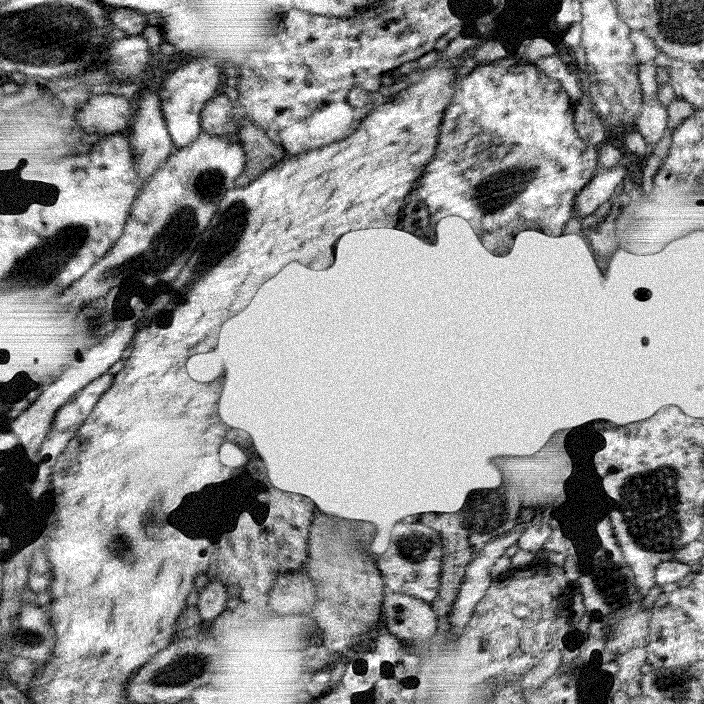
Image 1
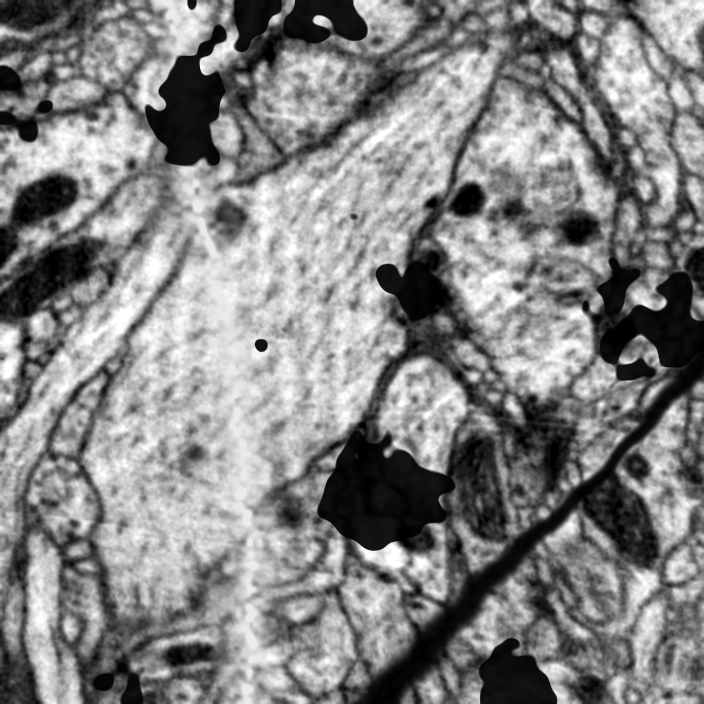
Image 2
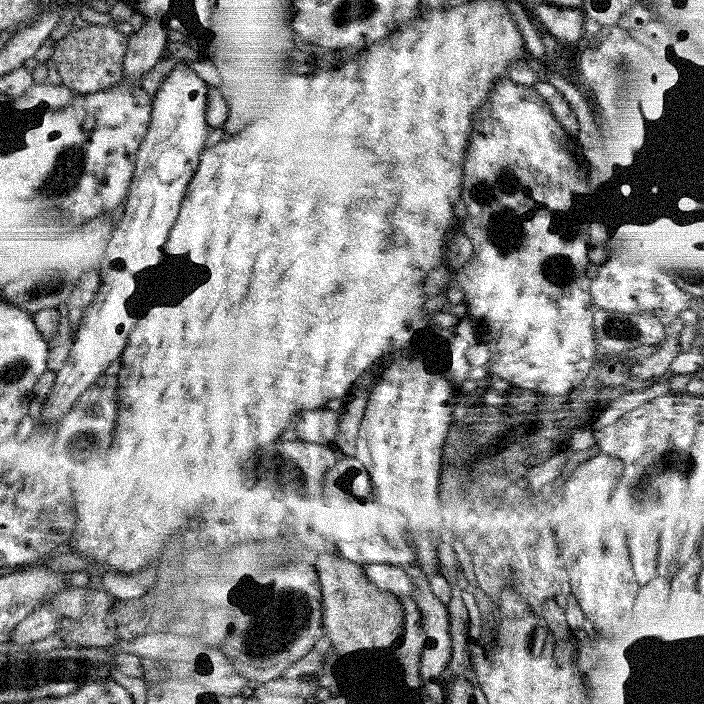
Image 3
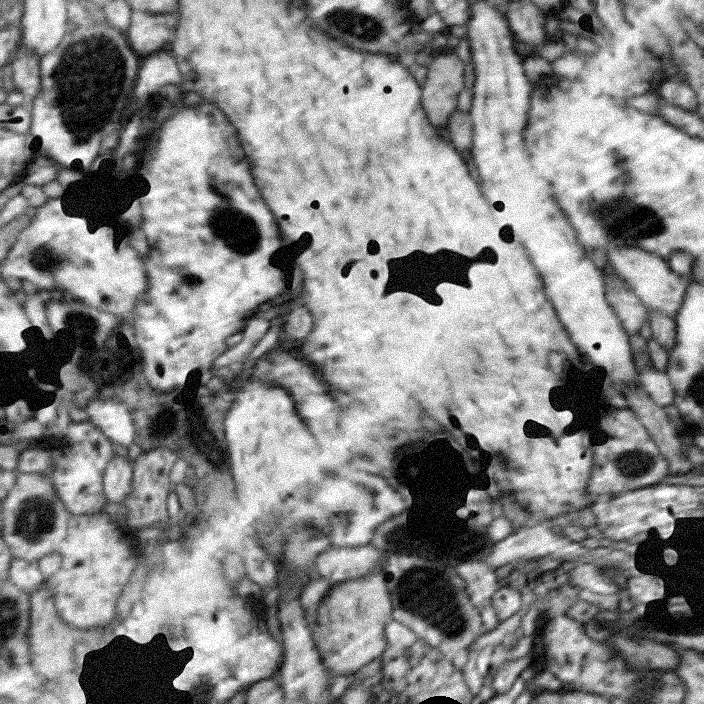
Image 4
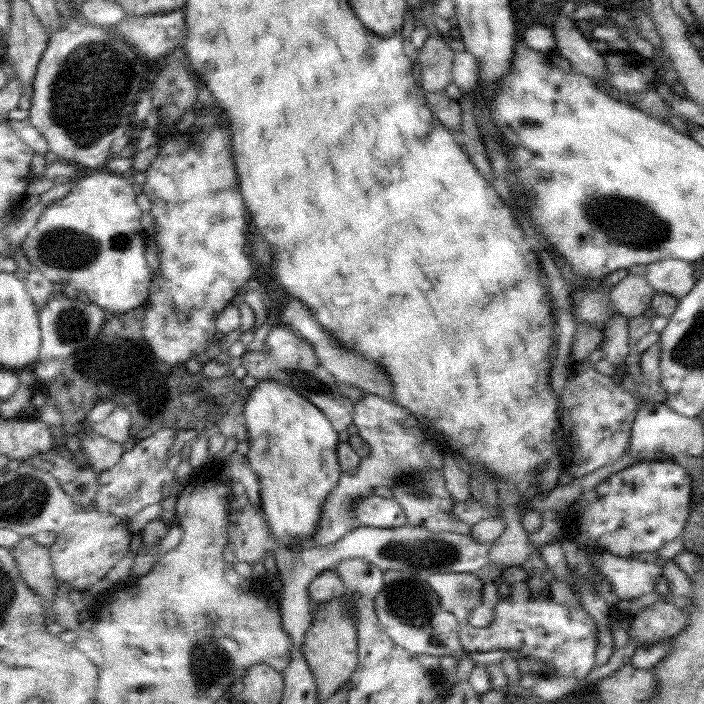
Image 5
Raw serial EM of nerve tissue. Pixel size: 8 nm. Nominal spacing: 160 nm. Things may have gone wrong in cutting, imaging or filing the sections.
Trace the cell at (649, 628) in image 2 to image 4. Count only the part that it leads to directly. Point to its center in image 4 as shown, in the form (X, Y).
(27, 573)

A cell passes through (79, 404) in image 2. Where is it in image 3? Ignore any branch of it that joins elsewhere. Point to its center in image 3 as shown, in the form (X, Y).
(84, 437)

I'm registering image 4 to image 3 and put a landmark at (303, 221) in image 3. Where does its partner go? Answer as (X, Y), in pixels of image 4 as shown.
(392, 250)

